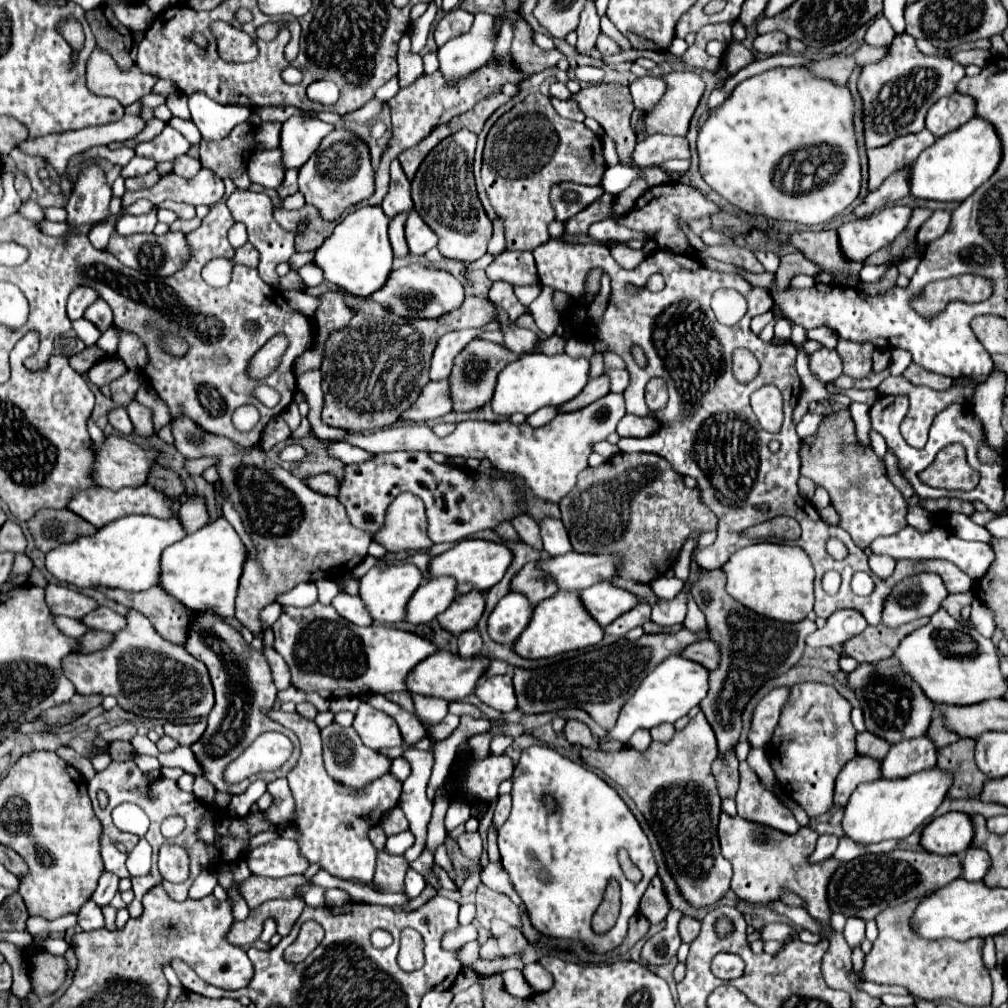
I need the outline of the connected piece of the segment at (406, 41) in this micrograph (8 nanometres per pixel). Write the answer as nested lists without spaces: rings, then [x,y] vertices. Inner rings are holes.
[[[406,34],[400,40],[400,48],[398,48],[398,84],[400,84],[400,88],[414,82],[420,74],[422,74],[422,58],[420,58],[420,54],[410,52],[410,36]]]

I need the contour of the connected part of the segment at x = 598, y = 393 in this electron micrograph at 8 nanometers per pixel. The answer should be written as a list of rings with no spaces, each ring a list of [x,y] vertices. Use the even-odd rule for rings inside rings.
[[[600,376],[600,378],[588,380],[586,388],[584,388],[584,390],[574,398],[574,400],[570,400],[570,402],[566,402],[566,404],[562,404],[562,406],[558,406],[558,412],[572,412],[572,410],[580,410],[580,408],[584,408],[584,406],[592,404],[594,400],[598,400],[598,398],[606,396],[606,394],[608,394],[608,390],[610,390],[610,382],[608,382],[608,378],[606,378],[606,376]]]

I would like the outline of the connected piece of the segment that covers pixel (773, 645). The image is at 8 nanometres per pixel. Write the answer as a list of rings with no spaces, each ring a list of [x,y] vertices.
[[[700,570],[700,578],[692,588],[692,598],[704,612],[706,622],[710,624],[710,632],[714,632],[710,640],[722,648],[722,660],[718,668],[710,672],[710,688],[706,698],[700,702],[700,708],[716,734],[720,754],[730,752],[738,744],[742,730],[740,714],[752,694],[770,678],[776,678],[798,664],[806,648],[806,636],[816,630],[816,624],[808,618],[798,624],[784,624],[744,608],[726,596],[724,582],[726,580],[722,570]]]

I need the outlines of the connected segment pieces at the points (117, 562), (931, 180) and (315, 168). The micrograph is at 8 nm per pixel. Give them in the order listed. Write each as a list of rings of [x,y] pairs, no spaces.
[[[126,516],[102,526],[94,536],[80,536],[70,544],[60,544],[46,554],[46,570],[60,582],[78,588],[120,588],[140,592],[158,584],[160,554],[166,546],[184,538],[178,518],[160,520],[154,516]]]
[[[972,118],[964,126],[938,138],[910,166],[910,194],[920,200],[964,202],[980,184],[984,184],[1000,162],[1000,140],[994,128],[980,118]]]
[[[346,130],[330,132],[318,152],[308,158],[308,162],[298,172],[300,192],[306,202],[322,210],[324,220],[336,220],[348,206],[354,206],[374,194],[374,168],[370,164],[368,146]]]

